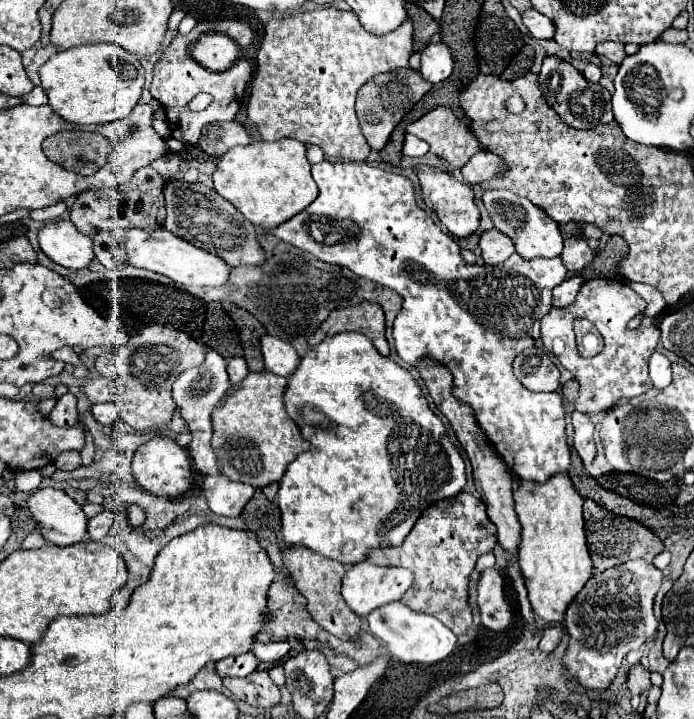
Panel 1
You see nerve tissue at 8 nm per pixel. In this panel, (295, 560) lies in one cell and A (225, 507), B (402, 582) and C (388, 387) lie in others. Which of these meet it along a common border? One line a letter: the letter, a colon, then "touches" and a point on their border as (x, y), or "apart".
A: apart
B: touches (342, 595)
C: touches (315, 552)

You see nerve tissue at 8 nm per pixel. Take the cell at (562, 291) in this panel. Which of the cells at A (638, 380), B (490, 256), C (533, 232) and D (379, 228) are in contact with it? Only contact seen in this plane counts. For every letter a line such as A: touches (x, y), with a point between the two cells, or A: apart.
A: touches (574, 299)
B: apart
C: apart
D: touches (554, 288)

